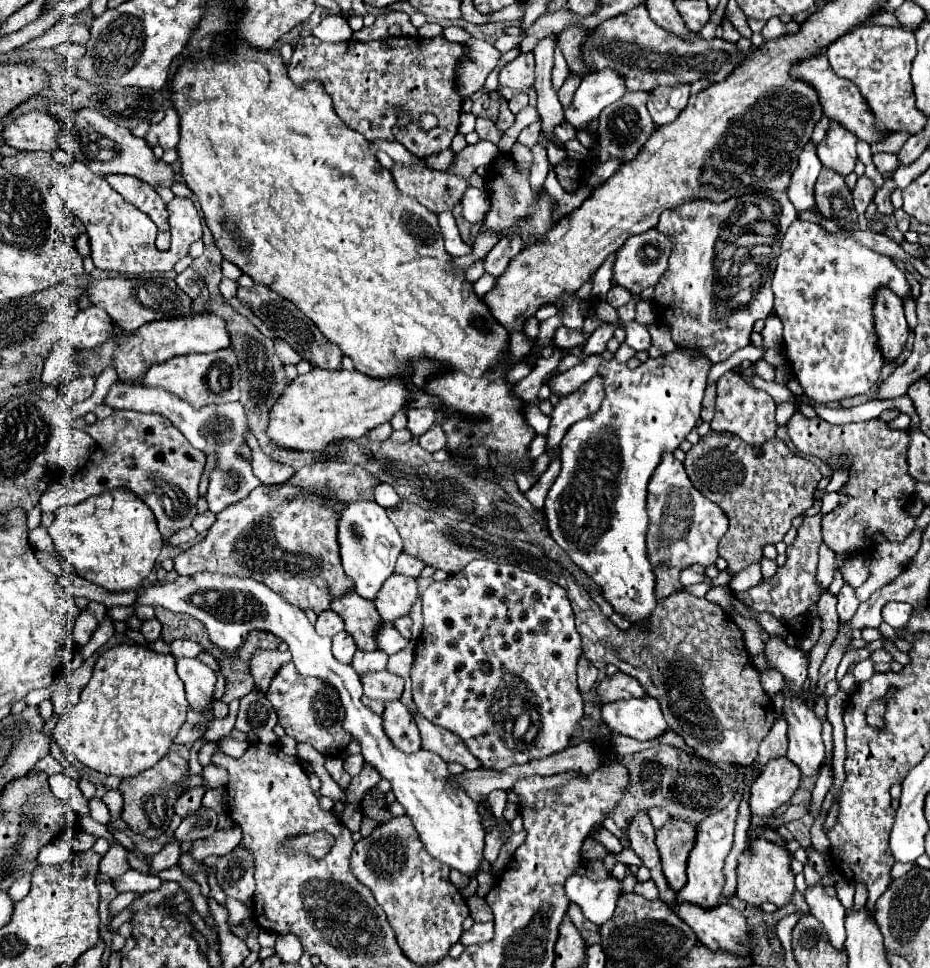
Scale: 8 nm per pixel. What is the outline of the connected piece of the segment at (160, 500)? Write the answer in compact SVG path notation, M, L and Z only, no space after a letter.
M113 411L107 419L87 425L85 431L95 439L97 449L81 471L55 481L41 495L41 511L55 511L63 505L81 503L91 495L113 489L129 489L153 511L159 531L169 541L179 529L189 527L197 517L199 479L205 471L205 453L195 449L179 429L161 415L137 411Z

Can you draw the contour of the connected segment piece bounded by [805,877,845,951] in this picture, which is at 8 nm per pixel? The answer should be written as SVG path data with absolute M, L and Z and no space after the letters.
M823 877L821 885L807 887L805 901L807 901L809 909L811 909L811 915L817 917L823 923L825 933L829 937L829 943L837 951L843 951L845 949L845 925L843 925L845 907L841 905L841 901L837 897L829 897L823 891L825 885L833 885L833 879Z

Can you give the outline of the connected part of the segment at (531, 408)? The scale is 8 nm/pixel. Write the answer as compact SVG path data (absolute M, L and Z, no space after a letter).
M527 403L527 407L525 407L525 419L527 419L527 423L537 431L537 435L547 435L551 417L549 417L549 415L543 415L543 413L539 411L537 403Z

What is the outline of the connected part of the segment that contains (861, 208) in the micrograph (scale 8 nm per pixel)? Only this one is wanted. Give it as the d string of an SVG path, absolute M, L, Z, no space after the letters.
M857 181L857 187L853 191L853 203L859 215L865 213L867 205L873 201L873 195L875 195L875 185L871 181Z

